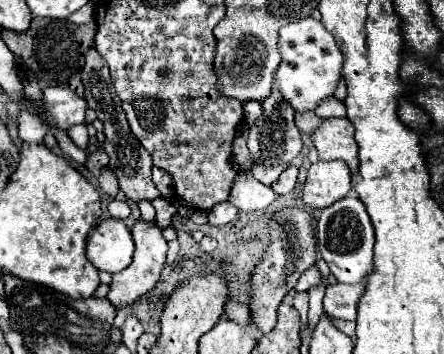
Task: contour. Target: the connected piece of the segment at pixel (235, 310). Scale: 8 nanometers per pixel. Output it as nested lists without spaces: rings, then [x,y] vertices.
[[[230,300],[226,303],[225,312],[230,320],[240,325],[247,325],[249,309],[246,303]]]

